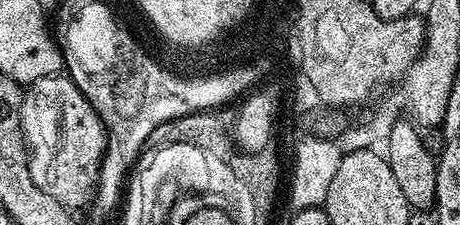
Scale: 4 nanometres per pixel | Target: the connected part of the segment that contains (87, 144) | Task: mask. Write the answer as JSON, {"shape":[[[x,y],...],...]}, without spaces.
{"shape":[[[66,74],[39,78],[26,85],[19,117],[23,127],[23,141],[27,144],[29,174],[33,182],[37,182],[37,190],[45,190],[49,198],[61,202],[65,209],[86,209],[95,199],[101,162],[103,155],[107,153],[107,132],[99,121],[99,115],[85,98],[85,94],[77,90],[77,86]]]}

